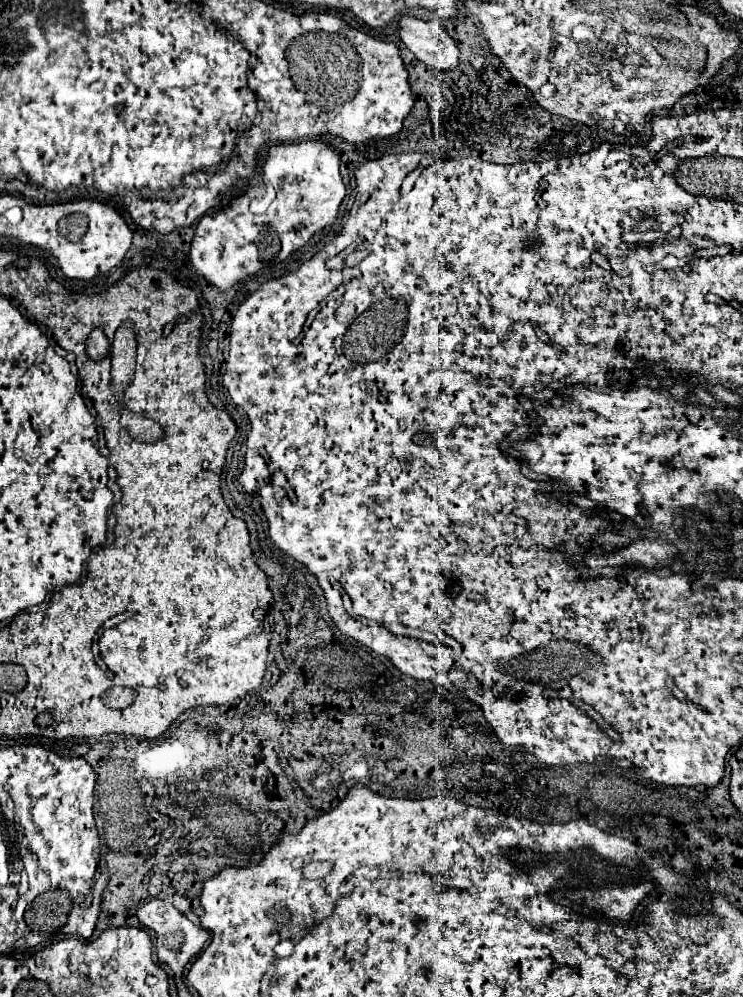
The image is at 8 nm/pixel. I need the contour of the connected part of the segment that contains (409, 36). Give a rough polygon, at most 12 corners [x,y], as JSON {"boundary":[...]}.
{"boundary":[[403,15],[399,37],[427,67],[459,65],[457,43],[439,21]]}

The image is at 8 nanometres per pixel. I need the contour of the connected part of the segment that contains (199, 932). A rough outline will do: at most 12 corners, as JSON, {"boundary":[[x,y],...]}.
{"boundary":[[169,901],[139,907],[159,961],[181,979],[209,933]]}

